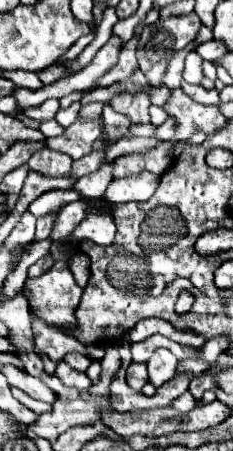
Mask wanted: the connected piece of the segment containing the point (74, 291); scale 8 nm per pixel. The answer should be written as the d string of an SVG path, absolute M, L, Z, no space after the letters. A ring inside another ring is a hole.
M54 262L52 270L42 274L40 278L28 278L24 286L24 296L30 302L30 308L50 326L62 328L62 330L76 330L76 318L74 312L82 298L82 288L74 282L72 272L68 270L68 262Z

